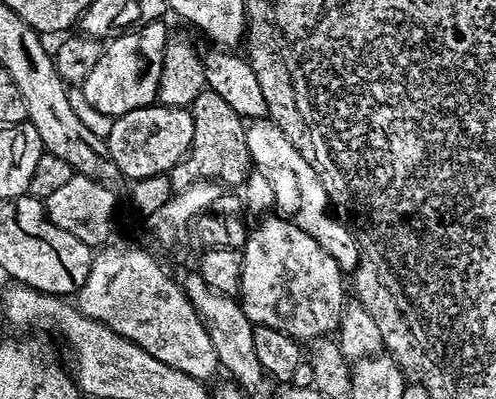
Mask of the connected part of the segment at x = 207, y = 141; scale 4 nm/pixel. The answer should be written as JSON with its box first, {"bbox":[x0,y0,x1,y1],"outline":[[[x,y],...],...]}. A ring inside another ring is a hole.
{"bbox":[168,88,252,190],"outline":[[[210,88],[202,89],[200,95],[196,95],[196,99],[188,108],[192,115],[194,134],[192,135],[190,149],[186,153],[184,160],[176,163],[176,167],[170,169],[168,176],[171,190],[180,190],[183,186],[194,184],[197,181],[214,181],[226,187],[227,185],[241,186],[247,174],[250,173],[252,169],[248,139],[246,138],[247,122],[240,114],[232,109],[231,104],[229,104],[223,96],[218,95],[216,91]]]}

